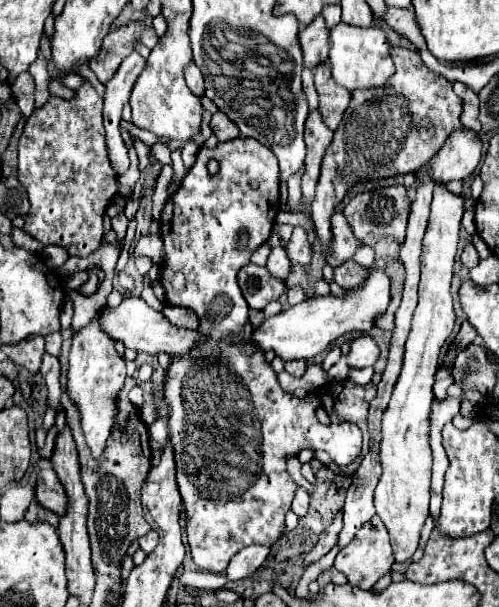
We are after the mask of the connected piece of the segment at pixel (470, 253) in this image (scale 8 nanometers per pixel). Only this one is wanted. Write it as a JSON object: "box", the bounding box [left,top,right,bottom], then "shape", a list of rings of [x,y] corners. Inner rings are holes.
{"box":[461,243,479,269],"shape":[[[469,243],[469,245],[465,247],[465,251],[463,251],[463,255],[461,255],[461,261],[463,261],[463,265],[467,265],[469,269],[479,263],[479,253],[477,253],[477,249],[475,249],[473,243]]]}

